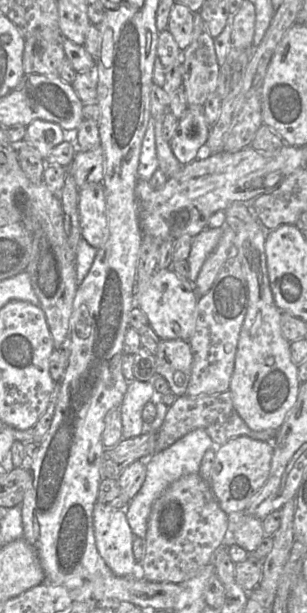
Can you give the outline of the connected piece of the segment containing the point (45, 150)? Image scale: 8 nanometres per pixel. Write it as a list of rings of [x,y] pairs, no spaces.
[[[36,119],[26,127],[23,141],[36,148],[45,159],[50,151],[65,140],[65,131],[59,124]]]

